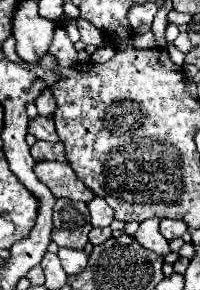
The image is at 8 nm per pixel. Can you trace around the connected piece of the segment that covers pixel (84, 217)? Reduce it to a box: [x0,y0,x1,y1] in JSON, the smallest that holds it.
[52,198,92,250]

